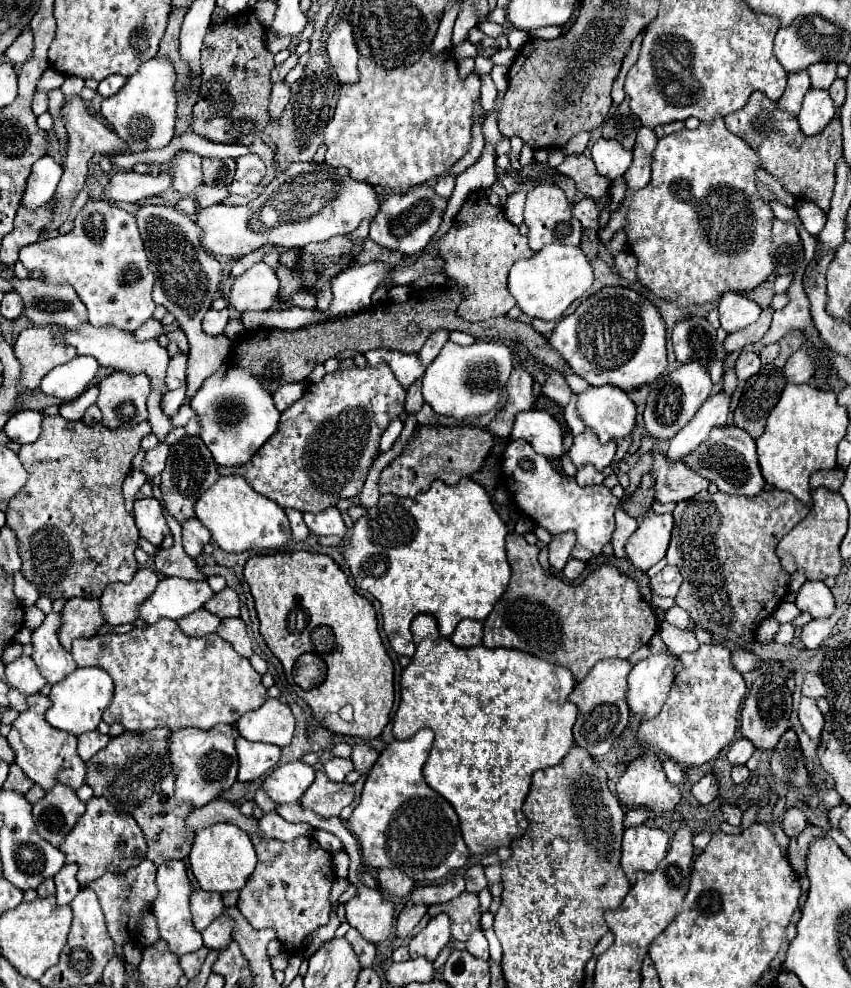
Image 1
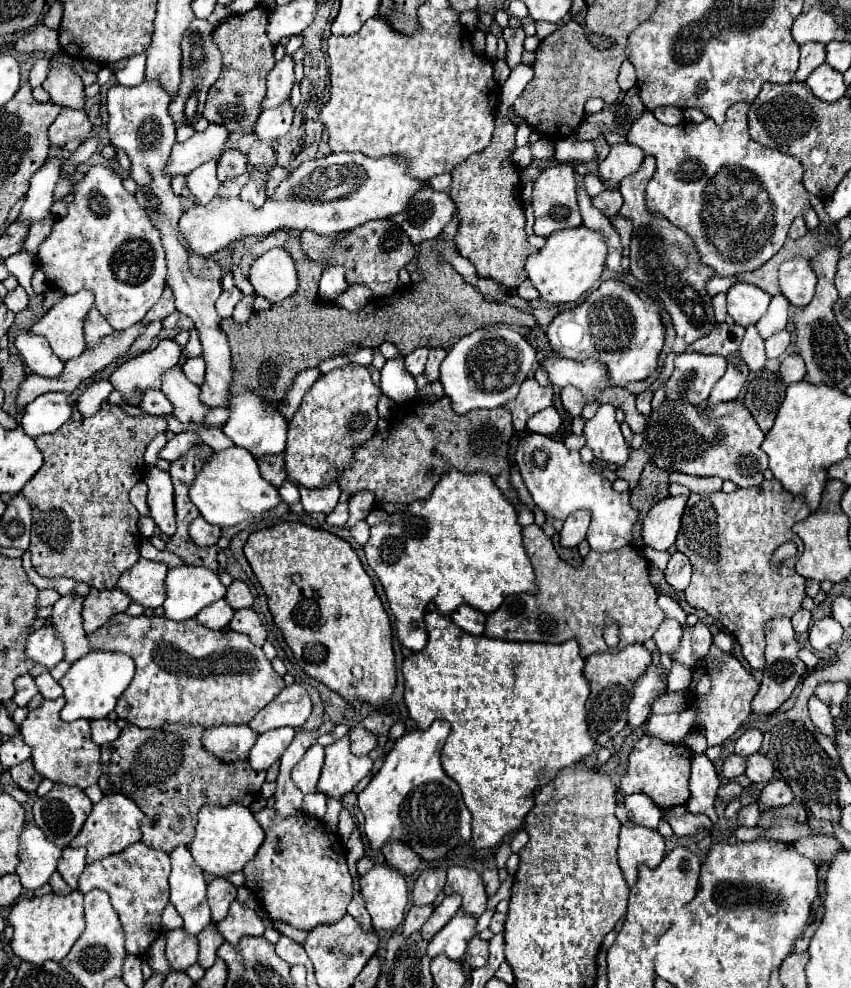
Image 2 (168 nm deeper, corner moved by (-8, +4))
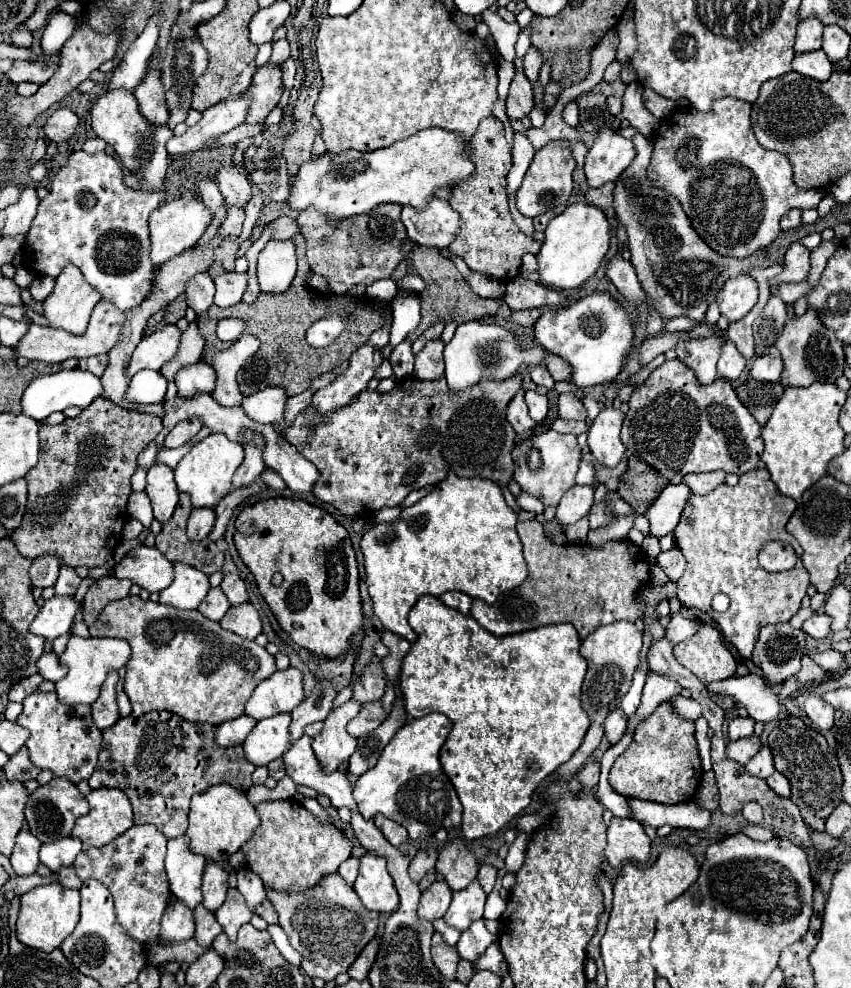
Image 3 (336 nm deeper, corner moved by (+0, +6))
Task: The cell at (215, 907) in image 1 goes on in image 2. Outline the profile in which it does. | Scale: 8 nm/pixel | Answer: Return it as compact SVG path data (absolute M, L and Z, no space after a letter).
M213 878L207 886L207 898L211 906L211 918L217 924L229 912L229 904L235 900L237 888L227 878Z

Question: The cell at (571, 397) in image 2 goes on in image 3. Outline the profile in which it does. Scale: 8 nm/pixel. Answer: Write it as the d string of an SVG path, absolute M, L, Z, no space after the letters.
M569 392L559 394L557 408L559 408L559 418L565 418L565 420L585 420L587 418L587 412L585 412L581 400Z

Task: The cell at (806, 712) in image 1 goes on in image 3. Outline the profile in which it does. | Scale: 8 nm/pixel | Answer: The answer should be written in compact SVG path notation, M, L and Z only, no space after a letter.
M809 696L805 700L805 714L807 718L815 724L815 728L819 730L831 730L833 728L833 708L829 704L825 704L819 696Z

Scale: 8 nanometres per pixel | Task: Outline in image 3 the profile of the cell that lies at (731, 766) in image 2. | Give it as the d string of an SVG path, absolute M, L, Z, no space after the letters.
M753 734L747 740L737 740L727 744L727 758L737 764L747 764L751 756L755 756L761 748L761 740Z

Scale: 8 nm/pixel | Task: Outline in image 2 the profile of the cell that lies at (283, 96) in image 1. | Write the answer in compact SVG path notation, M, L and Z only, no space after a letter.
M283 102L281 106L259 114L255 136L259 140L281 138L281 136L285 136L289 132L291 122L293 122L293 106L289 102Z

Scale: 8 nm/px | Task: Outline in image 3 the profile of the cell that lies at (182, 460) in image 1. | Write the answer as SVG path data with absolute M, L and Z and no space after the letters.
M179 494L179 502L173 518L163 524L163 530L155 536L155 548L171 562L187 562L193 568L199 568L207 576L221 570L223 552L208 537L196 542L185 534L185 524L191 514L191 500L187 494Z

